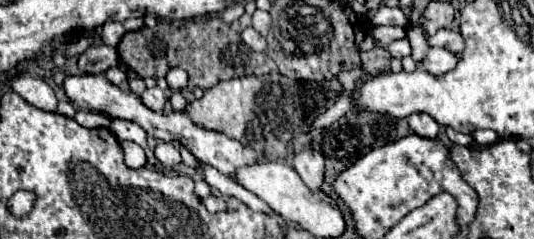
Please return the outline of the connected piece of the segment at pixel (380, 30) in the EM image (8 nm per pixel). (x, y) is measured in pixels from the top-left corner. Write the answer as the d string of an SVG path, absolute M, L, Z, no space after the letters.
M375 27L371 31L371 35L373 35L373 39L377 43L381 43L385 47L395 39L403 39L405 37L405 29L401 29L401 27Z

